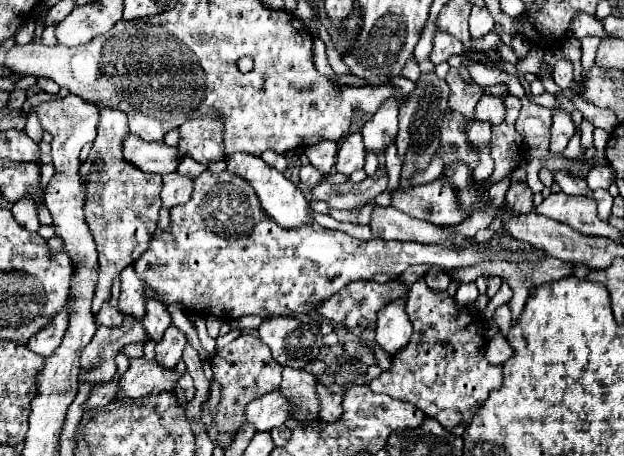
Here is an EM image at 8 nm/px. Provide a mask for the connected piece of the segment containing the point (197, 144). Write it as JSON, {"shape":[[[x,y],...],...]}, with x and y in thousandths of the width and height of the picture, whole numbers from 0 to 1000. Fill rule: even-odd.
{"shape":[[[325,252],[287,279],[287,349],[306,344],[325,362],[357,353],[357,265],[351,252]],[[351,344],[351,349],[341,349]]]}

